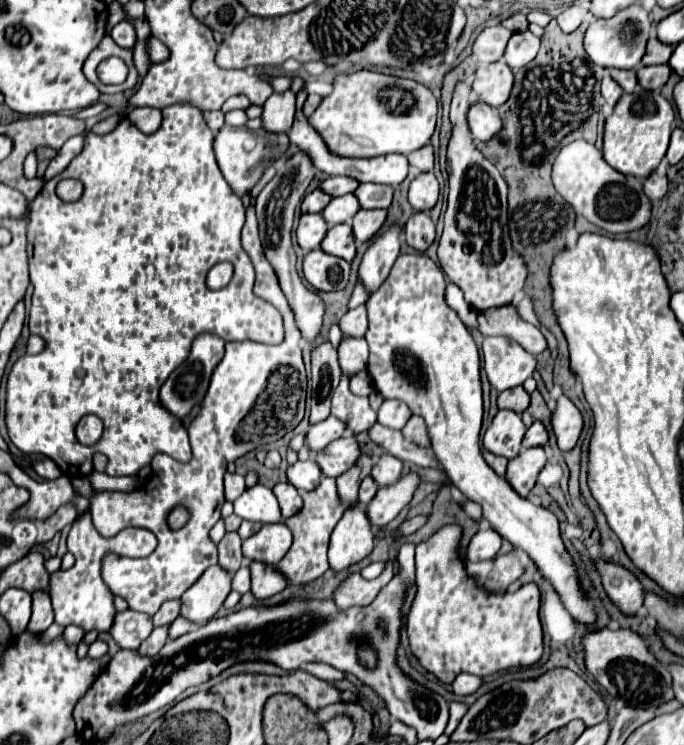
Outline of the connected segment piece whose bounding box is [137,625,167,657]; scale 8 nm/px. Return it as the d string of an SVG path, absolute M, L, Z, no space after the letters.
M167 625L153 629L153 633L139 645L137 653L141 653L141 657L155 657L157 651L165 645L167 641Z

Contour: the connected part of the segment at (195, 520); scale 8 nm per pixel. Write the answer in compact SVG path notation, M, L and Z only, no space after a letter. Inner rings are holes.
M253 205L247 207L247 221L245 221L245 227L243 227L243 233L241 233L241 243L243 243L243 249L247 251L247 255L251 257L251 261L255 265L255 273L257 273L253 293L257 293L257 297L273 303L281 311L283 327L285 327L283 341L279 345L267 345L267 343L257 343L257 341L231 341L231 343L225 343L225 357L221 359L221 363L217 365L217 369L215 369L215 373L211 377L211 385L209 385L209 391L207 391L207 395L203 399L201 413L195 417L195 421L187 429L189 431L189 441L192 450L190 463L179 463L179 461L167 457L167 455L155 455L153 461L151 461L151 475L149 475L149 479L145 481L145 485L141 485L139 489L135 489L131 493L95 491L91 487L89 477L73 477L71 479L71 485L73 485L75 493L79 493L81 497L85 497L89 501L93 525L95 525L95 529L101 535L111 537L111 535L115 535L115 533L119 533L121 529L127 529L127 527L145 527L151 533L155 533L155 537L159 539L157 549L145 558L131 559L128 557L119 557L114 553L105 555L103 558L103 579L105 579L105 583L109 585L109 589L115 595L123 597L129 603L129 609L133 609L133 611L143 611L143 613L155 615L165 601L179 599L181 593L185 593L187 585L193 585L203 575L203 571L207 567L211 567L211 565L217 563L217 547L209 539L209 531L211 531L211 527L221 517L221 513L217 513L217 509L225 503L225 497L223 497L223 475L225 475L227 463L233 463L241 455L245 455L245 453L249 453L249 451L253 451L257 447L263 447L267 443L273 443L273 441L281 439L285 433L293 431L297 427L297 423L301 421L301 417L303 417L305 403L293 405L291 411L289 411L291 415L289 417L281 417L281 419L287 419L287 421L277 421L277 423L269 421L269 415L265 415L265 417L259 415L257 417L255 413L249 413L251 409L255 409L255 401L257 401L259 393L265 389L269 375L277 367L281 367L281 365L295 367L301 373L303 359L301 359L301 349L299 349L299 333L297 333L297 327L293 325L293 313L289 313L289 305L285 301L285 295L281 293L281 287L277 285L277 277L275 277L271 265L265 261L265 255L263 255L263 247L261 247L261 241L259 241L259 231L257 231L257 219L255 219ZM179 505L183 505L187 509L189 519L187 519L187 523L181 529L171 529L167 525L167 517Z

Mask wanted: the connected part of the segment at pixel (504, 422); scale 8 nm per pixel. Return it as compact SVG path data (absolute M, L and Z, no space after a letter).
M499 411L493 417L489 429L485 431L483 447L493 455L499 455L511 461L519 455L519 447L525 431L527 427L523 425L521 417L515 411Z

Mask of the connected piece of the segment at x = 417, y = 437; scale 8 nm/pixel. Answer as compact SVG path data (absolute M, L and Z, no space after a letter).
M413 415L413 417L405 423L405 427L401 429L401 433L403 433L405 439L413 441L415 445L419 445L419 447L429 447L429 437L427 437L427 433L425 433L425 421L421 421L421 417Z

